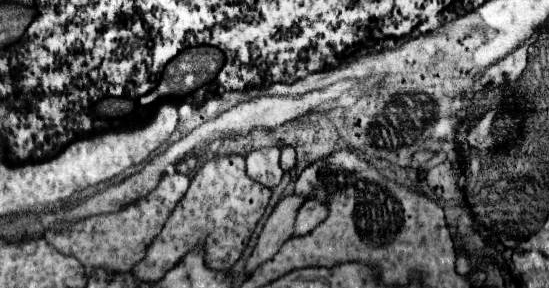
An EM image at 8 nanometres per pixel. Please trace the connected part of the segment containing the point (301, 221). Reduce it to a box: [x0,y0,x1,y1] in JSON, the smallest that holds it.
[294,199,328,235]

